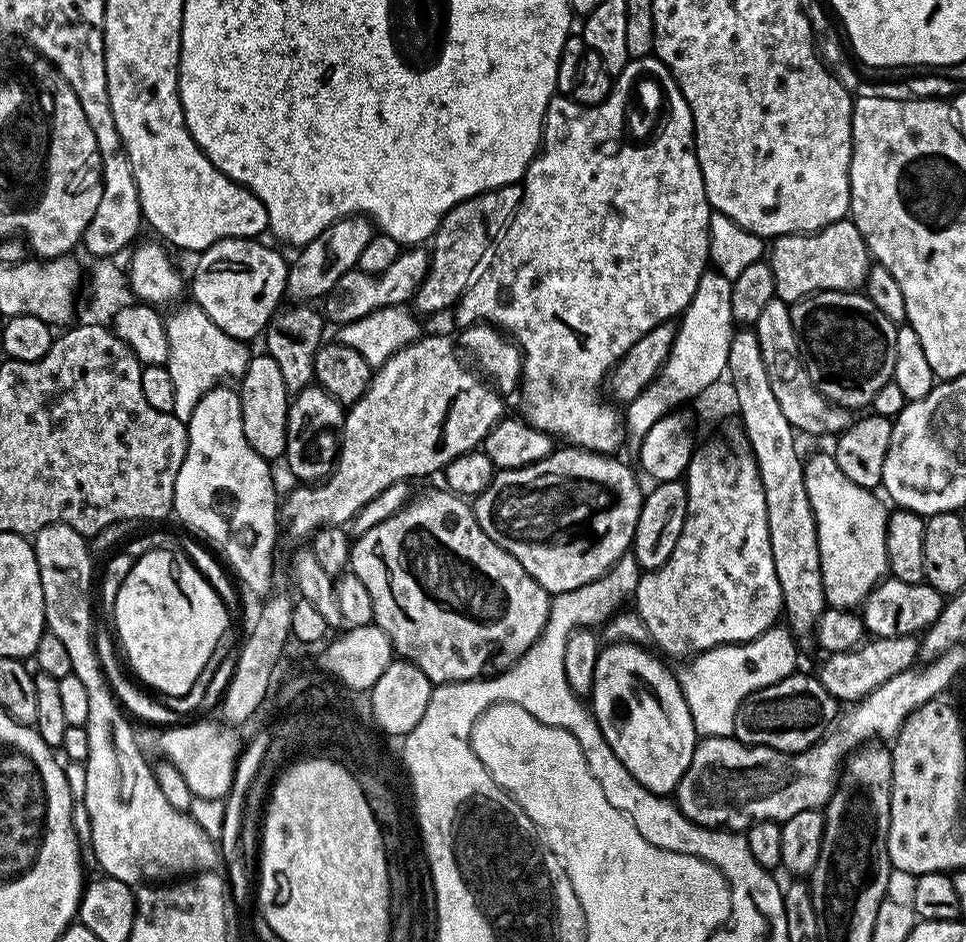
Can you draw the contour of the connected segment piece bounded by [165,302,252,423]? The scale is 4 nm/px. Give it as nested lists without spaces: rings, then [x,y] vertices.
[[[194,302],[179,308],[173,309],[174,312],[165,319],[170,347],[165,367],[170,370],[174,385],[172,415],[187,423],[203,394],[223,383],[224,378],[234,380],[244,375],[252,352],[248,350],[249,345],[245,341],[228,336],[224,330],[219,329]]]

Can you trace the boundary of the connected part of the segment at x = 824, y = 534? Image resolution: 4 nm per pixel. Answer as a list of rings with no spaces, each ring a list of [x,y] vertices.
[[[831,451],[816,452],[803,463],[806,498],[810,498],[810,510],[814,510],[818,534],[825,601],[834,608],[855,609],[863,605],[870,590],[889,575],[886,554],[889,509],[884,508],[885,501],[880,501],[873,489],[850,482],[850,478],[838,470]]]

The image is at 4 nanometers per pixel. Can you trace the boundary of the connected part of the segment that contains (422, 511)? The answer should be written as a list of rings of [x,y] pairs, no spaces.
[[[439,491],[424,492],[421,496],[419,493],[408,501],[407,506],[398,510],[398,514],[386,518],[386,522],[378,522],[378,526],[374,526],[374,530],[366,530],[366,534],[355,537],[350,561],[351,572],[358,578],[362,578],[366,591],[370,594],[370,602],[374,602],[374,623],[382,629],[386,638],[390,638],[393,653],[399,659],[408,660],[414,666],[418,666],[418,670],[422,670],[422,674],[426,674],[426,678],[430,678],[433,686],[475,680],[485,674],[503,672],[509,664],[519,660],[522,654],[526,654],[526,650],[530,650],[530,646],[534,646],[536,639],[544,633],[550,603],[550,593],[542,586],[538,586],[538,582],[534,582],[534,578],[530,578],[530,574],[526,574],[526,570],[522,570],[518,558],[514,558],[506,550],[502,550],[502,546],[498,546],[492,541],[484,533],[482,526],[478,526],[473,505],[467,499],[455,496],[453,492]]]

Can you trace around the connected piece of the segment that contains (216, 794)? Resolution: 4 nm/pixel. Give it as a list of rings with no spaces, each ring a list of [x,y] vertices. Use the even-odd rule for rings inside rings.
[[[200,720],[197,724],[180,722],[175,726],[165,727],[161,731],[164,733],[160,736],[160,752],[164,755],[161,757],[173,764],[182,778],[186,778],[186,786],[190,786],[193,797],[224,800],[231,790],[236,762],[242,749],[242,738],[240,740],[236,733],[239,731],[235,727],[221,726],[213,720]]]

